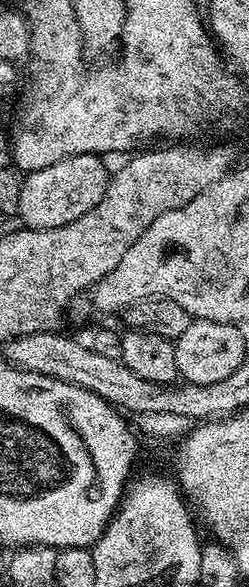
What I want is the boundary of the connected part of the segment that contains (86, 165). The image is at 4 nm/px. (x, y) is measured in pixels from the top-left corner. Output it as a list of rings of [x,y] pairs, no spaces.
[[[79,154],[58,160],[58,164],[50,164],[50,168],[27,171],[20,183],[18,200],[18,218],[24,221],[21,223],[29,230],[45,230],[62,228],[62,224],[86,216],[86,212],[102,200],[108,187],[110,170],[104,167],[104,162],[98,154]]]

